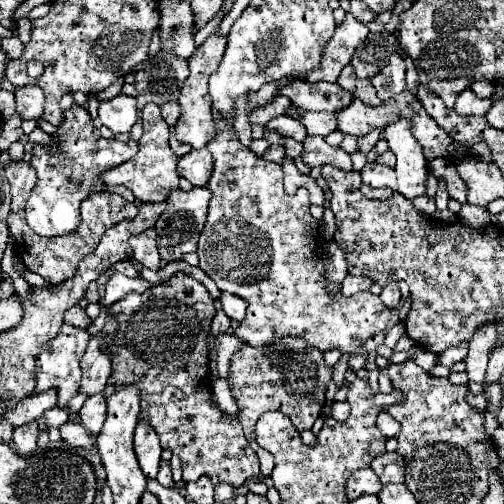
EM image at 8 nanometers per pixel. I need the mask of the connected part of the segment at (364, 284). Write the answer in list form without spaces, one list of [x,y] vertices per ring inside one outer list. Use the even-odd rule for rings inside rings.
[[[347,274],[347,278],[343,280],[343,286],[341,286],[341,294],[343,296],[353,296],[361,290],[369,290],[373,286],[373,280],[365,278],[365,276],[351,276]]]

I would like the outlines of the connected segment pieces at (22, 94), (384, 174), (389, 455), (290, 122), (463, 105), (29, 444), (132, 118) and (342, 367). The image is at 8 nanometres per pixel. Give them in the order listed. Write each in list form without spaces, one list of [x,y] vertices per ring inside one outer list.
[[[21,86],[15,88],[15,98],[17,98],[17,114],[23,120],[39,120],[43,116],[43,102],[45,96],[41,88],[37,86]]]
[[[367,164],[365,170],[361,172],[363,184],[371,186],[371,188],[391,188],[397,190],[397,178],[393,176],[393,168],[383,166],[383,164]]]
[[[385,452],[371,462],[373,472],[383,484],[405,484],[405,460],[397,452]]]
[[[287,115],[273,118],[273,120],[269,121],[265,127],[269,130],[279,132],[281,136],[295,138],[295,140],[299,140],[299,142],[303,142],[305,136],[307,136],[305,126],[303,126],[299,120],[295,120]]]
[[[469,88],[455,102],[455,112],[461,116],[485,116],[491,108],[491,98],[477,98]]]
[[[29,422],[23,424],[21,428],[13,428],[13,446],[21,456],[31,456],[37,450],[37,436],[39,436],[39,428],[37,422]]]
[[[119,94],[111,100],[105,100],[99,104],[99,120],[103,126],[107,126],[111,132],[131,132],[133,124],[137,122],[137,106],[135,98]]]
[[[343,354],[343,356],[339,358],[339,362],[333,366],[333,380],[335,380],[337,386],[341,386],[343,380],[345,380],[345,372],[347,372],[347,368],[349,368],[349,356],[351,356],[351,354]]]

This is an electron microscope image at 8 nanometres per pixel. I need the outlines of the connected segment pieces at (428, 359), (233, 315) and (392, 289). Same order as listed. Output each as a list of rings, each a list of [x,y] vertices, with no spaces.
[[[419,350],[414,354],[414,361],[425,371],[429,371],[437,364],[437,354],[428,350]]]
[[[223,292],[223,296],[221,296],[219,300],[221,300],[221,306],[223,306],[225,314],[227,314],[231,320],[237,320],[237,322],[241,322],[241,320],[245,318],[245,310],[247,310],[247,304],[245,304],[245,300],[241,300],[239,296],[227,294],[227,292]]]
[[[389,282],[389,284],[383,288],[383,292],[379,294],[379,298],[383,300],[383,304],[385,304],[387,308],[397,308],[397,306],[401,304],[401,292],[399,292],[397,282]]]

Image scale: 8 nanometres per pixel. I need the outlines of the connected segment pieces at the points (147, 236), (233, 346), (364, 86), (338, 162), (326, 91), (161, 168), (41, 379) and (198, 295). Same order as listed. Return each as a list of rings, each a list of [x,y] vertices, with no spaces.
[[[145,230],[141,236],[131,236],[129,240],[133,248],[133,258],[139,260],[149,270],[159,270],[159,252],[157,252],[157,234],[155,230]]]
[[[219,334],[215,342],[215,356],[217,356],[217,372],[221,378],[229,376],[229,360],[231,356],[241,350],[243,342],[235,334]]]
[[[369,78],[357,80],[355,98],[359,98],[361,102],[365,102],[365,104],[369,104],[369,106],[379,106],[379,104],[381,104],[381,100],[377,98],[375,88],[373,88],[373,84],[371,84],[371,80],[369,80]]]
[[[307,136],[303,142],[303,162],[313,168],[313,166],[323,166],[323,164],[333,164],[335,168],[351,170],[351,156],[343,152],[339,146],[329,146],[321,136]]]
[[[293,80],[291,84],[283,86],[279,90],[283,96],[287,96],[295,106],[301,110],[309,112],[337,112],[353,102],[353,94],[345,92],[339,84],[329,84],[329,82],[303,82],[303,80]]]
[[[147,104],[141,112],[143,120],[143,136],[141,136],[141,148],[139,152],[125,164],[111,168],[103,174],[103,180],[107,186],[125,186],[133,192],[133,196],[141,202],[163,202],[171,190],[179,186],[179,174],[177,174],[177,156],[169,148],[169,126],[161,118],[161,110],[157,104]]]
[[[63,324],[61,332],[57,334],[55,340],[51,340],[49,344],[45,344],[45,348],[41,350],[39,358],[37,358],[37,388],[33,394],[45,392],[49,388],[57,388],[59,394],[59,406],[65,406],[69,398],[73,398],[79,392],[79,382],[81,382],[81,368],[79,368],[79,360],[87,348],[89,342],[89,334],[87,330],[81,328],[73,328],[69,324]]]
[[[177,272],[165,284],[147,290],[145,294],[129,292],[119,302],[115,302],[109,310],[119,320],[117,332],[125,332],[125,346],[113,336],[105,340],[105,352],[113,360],[113,372],[103,391],[105,398],[111,396],[119,384],[133,384],[141,396],[141,412],[139,420],[149,422],[157,436],[161,438],[161,446],[169,448],[183,462],[183,480],[199,480],[201,476],[209,476],[213,486],[225,482],[233,488],[241,488],[247,480],[257,478],[261,474],[257,454],[251,450],[245,440],[243,428],[237,418],[225,416],[211,394],[211,374],[209,374],[209,326],[215,316],[215,300],[209,296],[207,288],[195,278]]]

